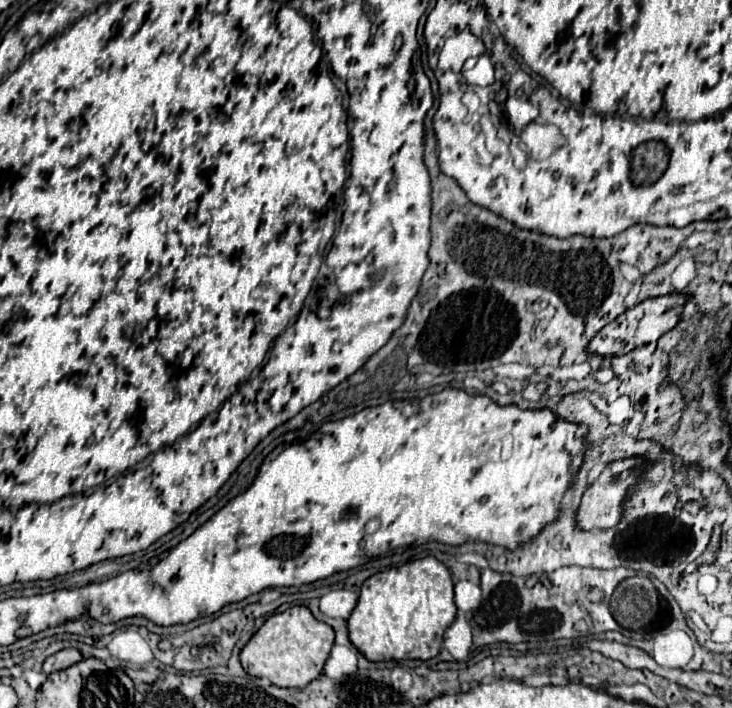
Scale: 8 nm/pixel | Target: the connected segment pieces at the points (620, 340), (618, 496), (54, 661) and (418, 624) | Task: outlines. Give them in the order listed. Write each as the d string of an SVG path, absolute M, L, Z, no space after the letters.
M669 294L669 296L661 296L661 298L649 298L649 300L633 306L627 312L623 312L621 316L617 316L613 322L609 322L605 328L599 330L597 336L589 342L587 352L599 354L603 358L613 358L613 356L623 356L643 344L649 344L649 342L657 340L661 334L669 332L679 322L679 318L683 314L683 306L687 302L689 302L689 296Z
M627 458L619 462L609 462L601 476L591 482L581 498L581 504L575 512L575 522L581 530L593 530L593 528L613 528L621 520L621 504L625 496L629 494L629 488L637 484L643 470L641 458Z
M65 648L53 656L49 656L43 664L43 672L45 674L51 674L51 672L57 672L57 670L65 670L77 662L83 660L83 654L77 650L77 648Z
M427 556L365 580L347 626L351 642L367 660L429 660L439 654L443 632L455 616L451 572L443 562Z

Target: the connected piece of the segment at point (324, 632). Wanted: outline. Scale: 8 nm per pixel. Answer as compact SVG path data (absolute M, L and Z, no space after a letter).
M293 606L285 612L277 612L253 634L249 644L241 650L241 664L247 674L257 678L269 678L281 688L303 688L315 680L329 658L335 632L325 622L319 622L309 608Z

